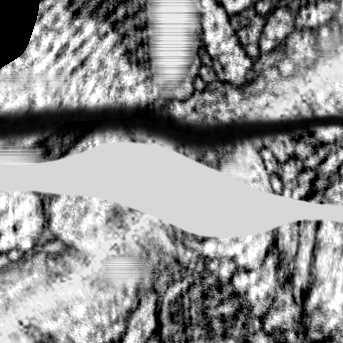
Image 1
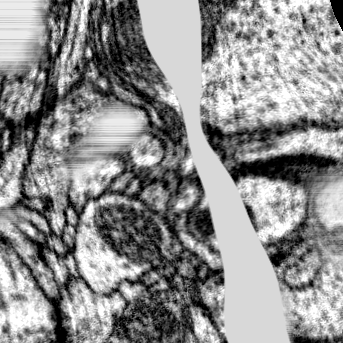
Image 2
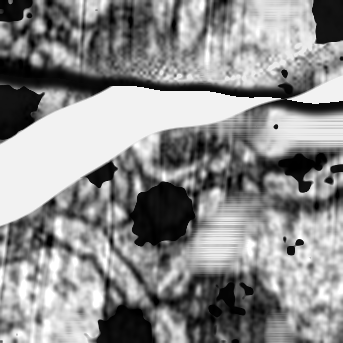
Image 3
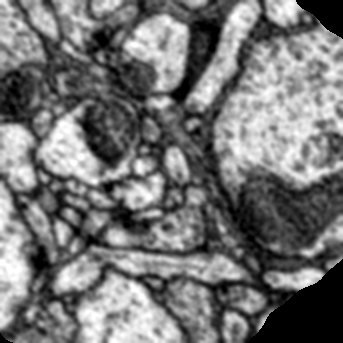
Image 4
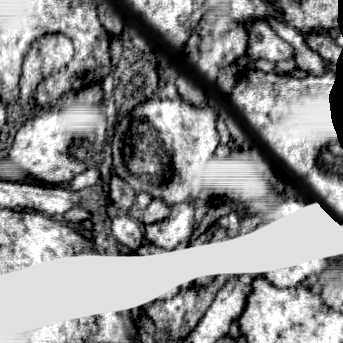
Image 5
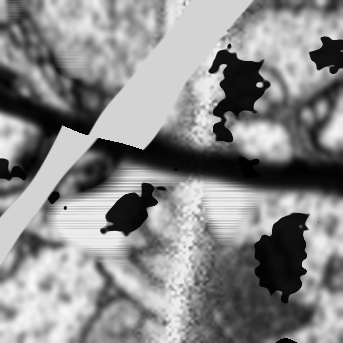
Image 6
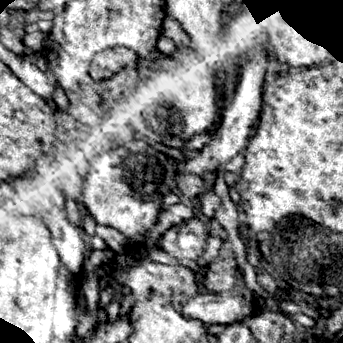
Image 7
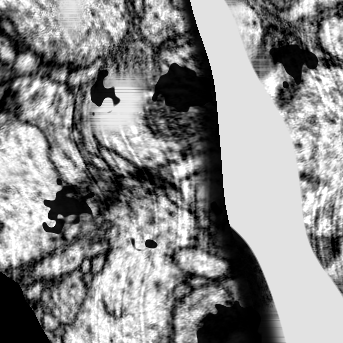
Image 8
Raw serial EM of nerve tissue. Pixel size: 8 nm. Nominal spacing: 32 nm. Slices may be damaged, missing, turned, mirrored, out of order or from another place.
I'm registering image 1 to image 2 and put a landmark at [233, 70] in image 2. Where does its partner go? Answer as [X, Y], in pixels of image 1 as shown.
[104, 84]

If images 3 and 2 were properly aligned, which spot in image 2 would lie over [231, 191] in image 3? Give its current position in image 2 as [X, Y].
[173, 156]

